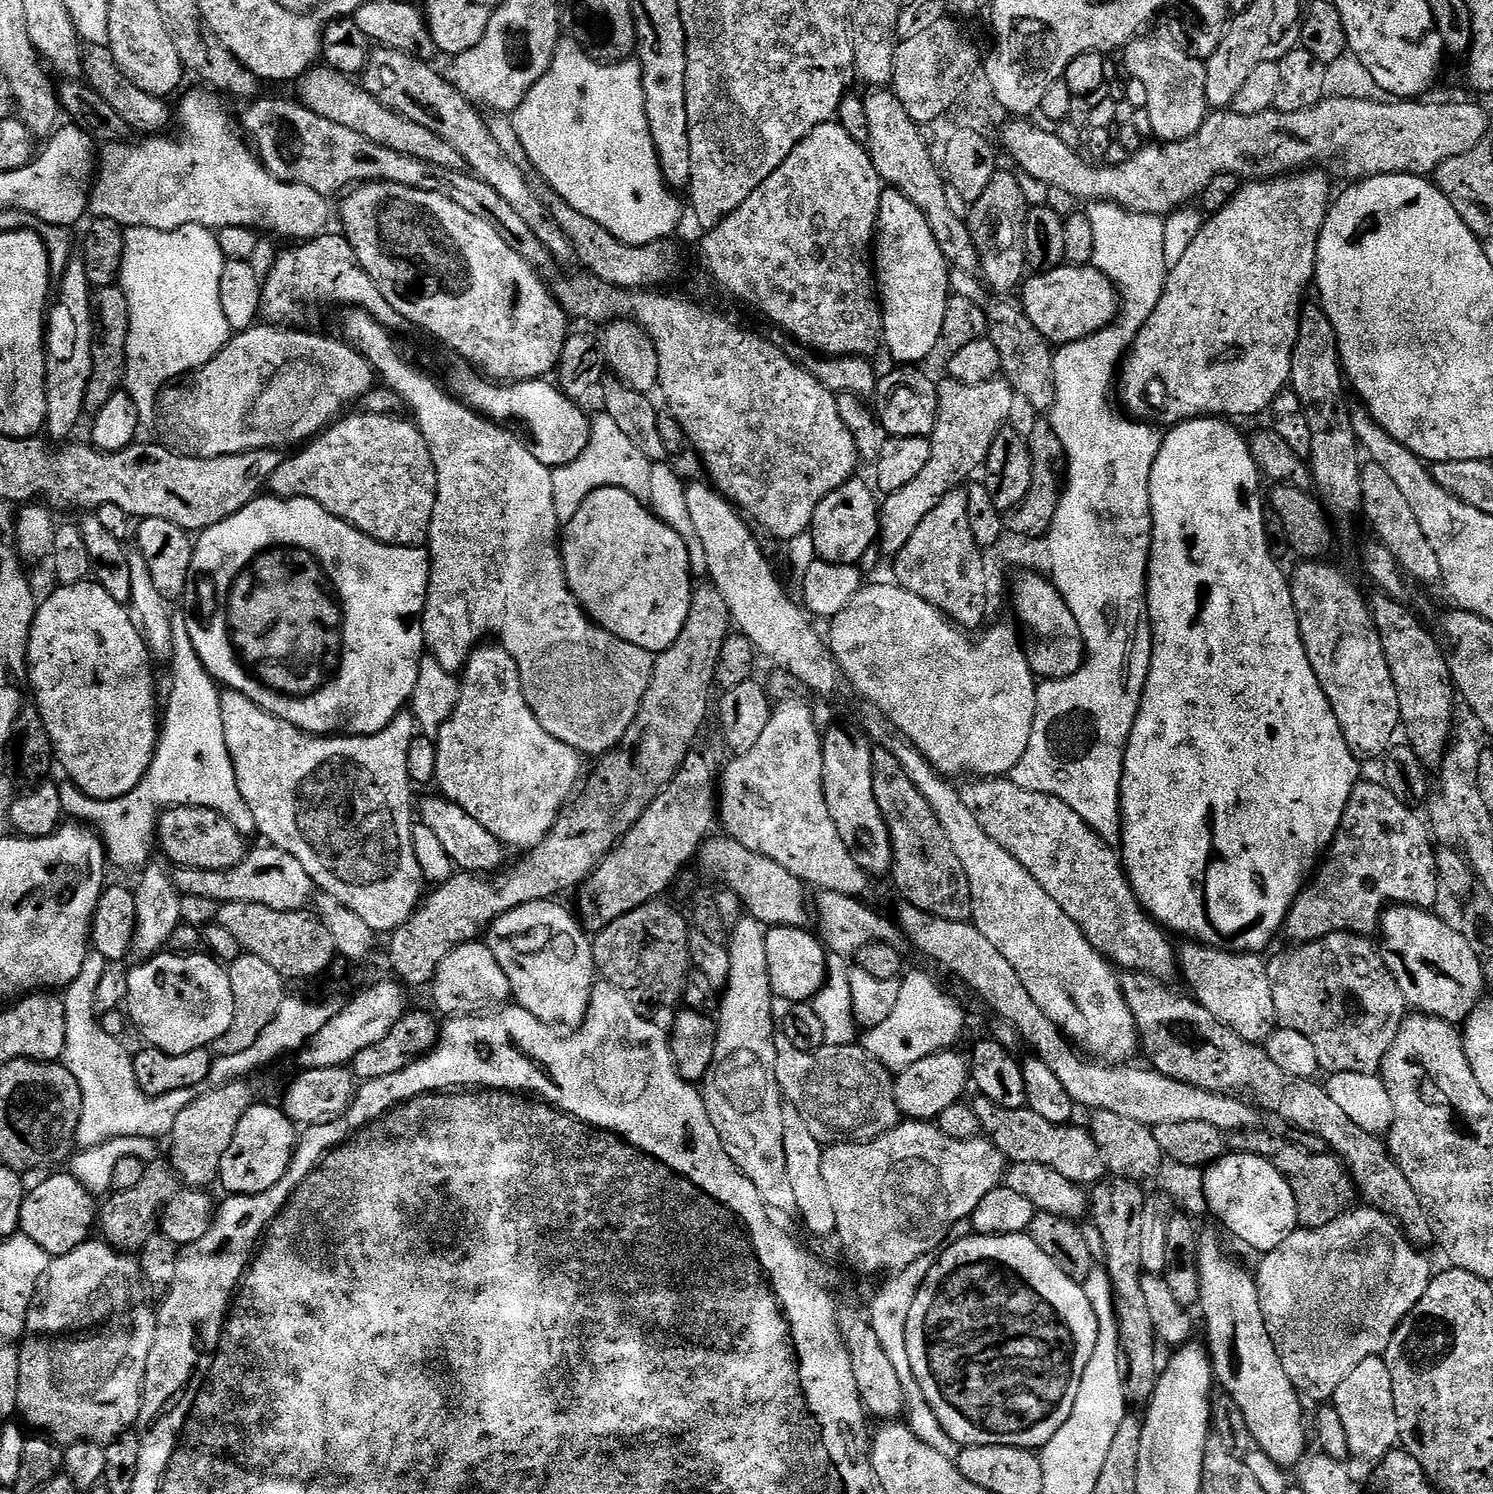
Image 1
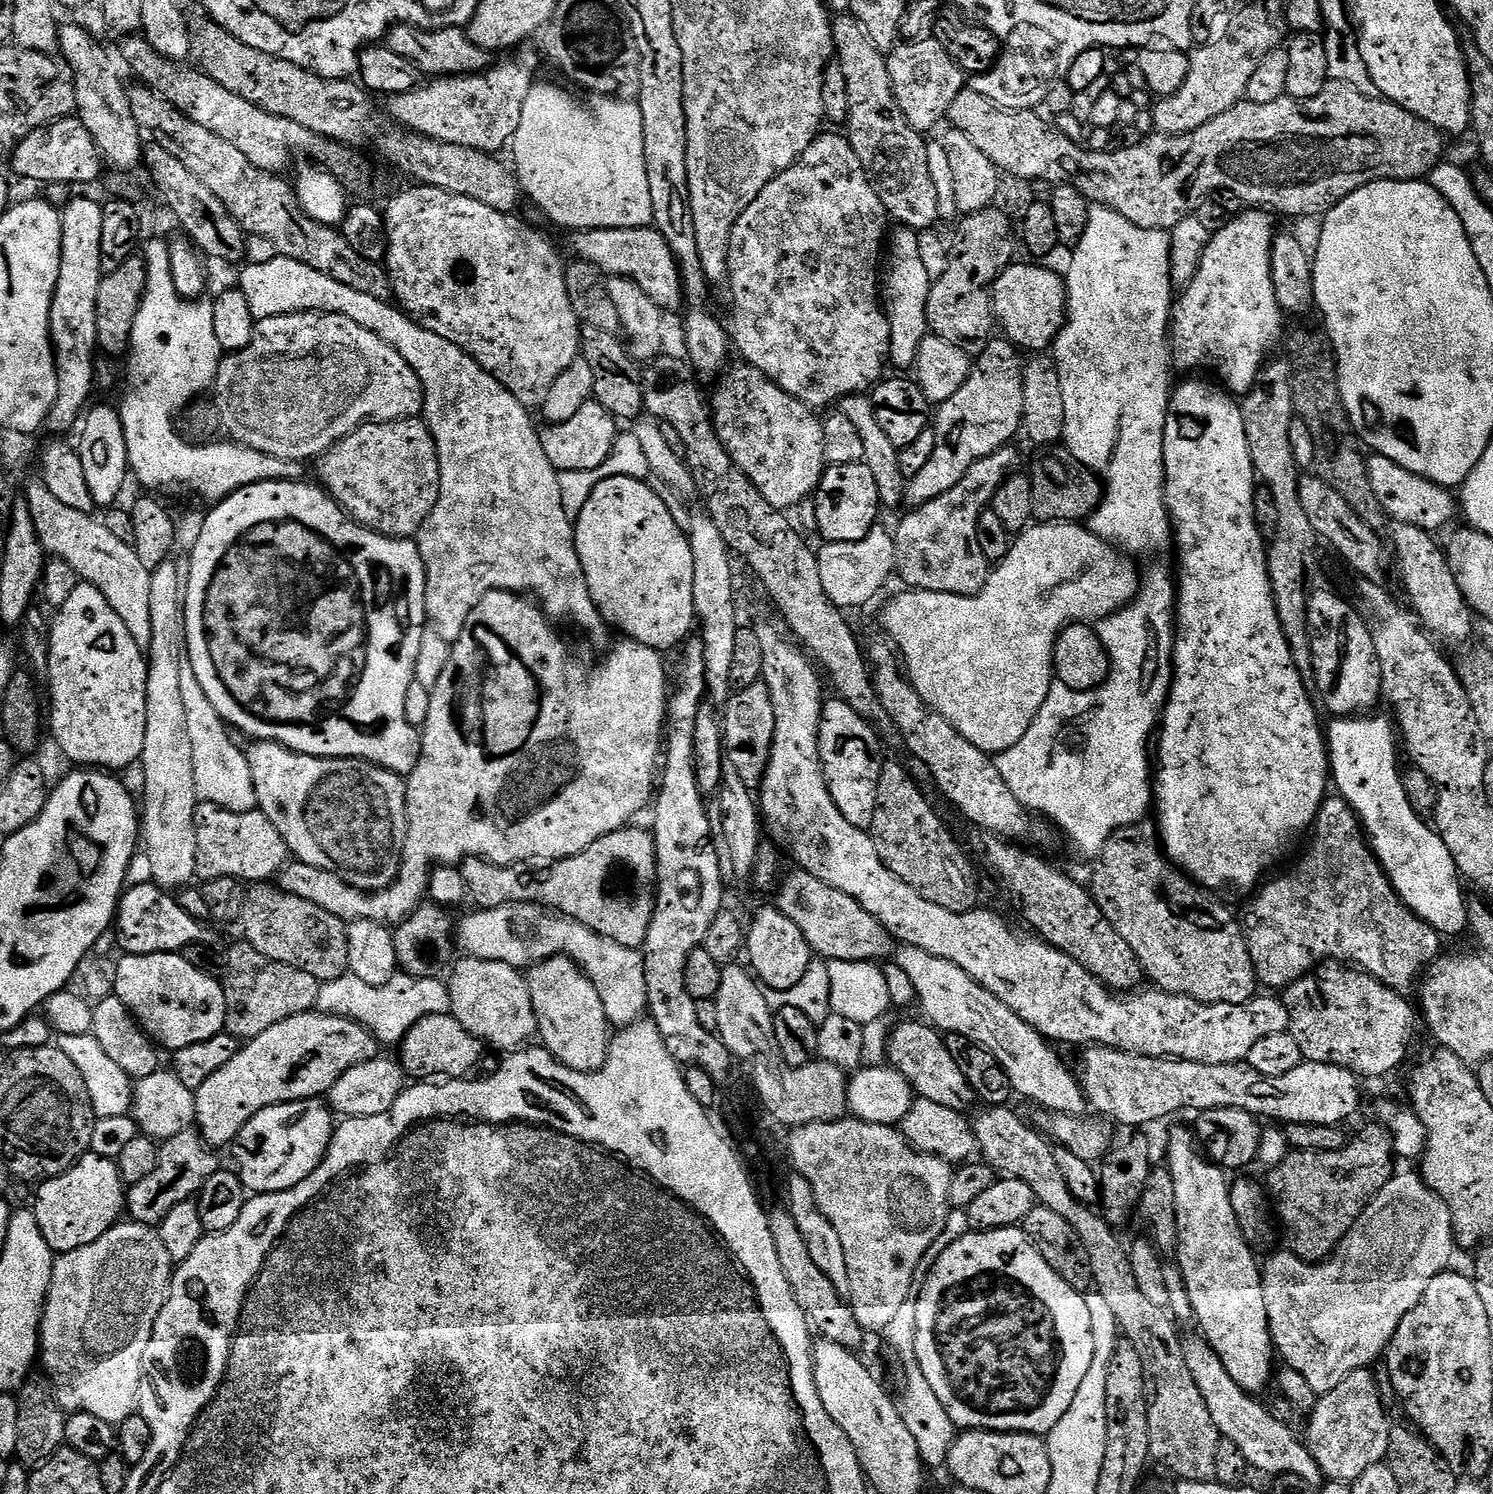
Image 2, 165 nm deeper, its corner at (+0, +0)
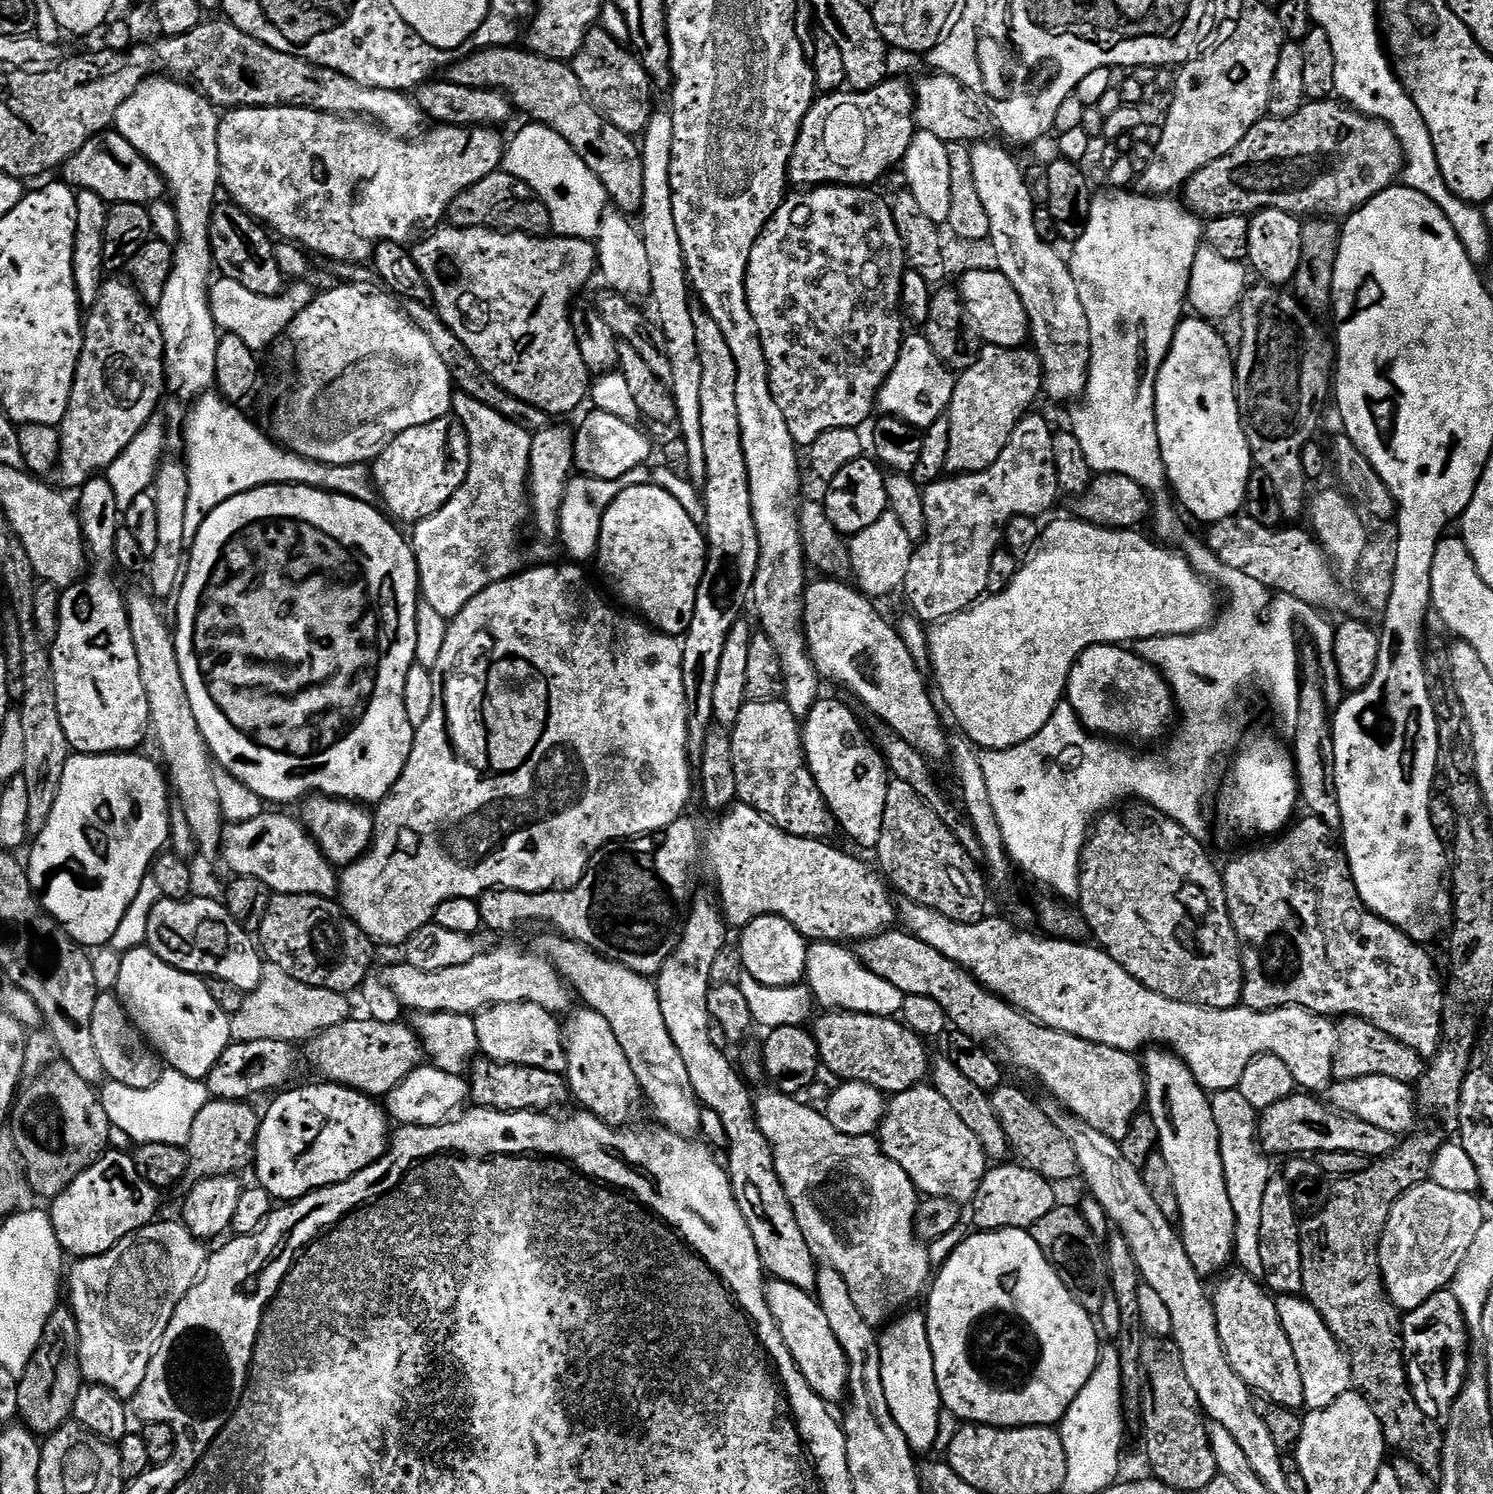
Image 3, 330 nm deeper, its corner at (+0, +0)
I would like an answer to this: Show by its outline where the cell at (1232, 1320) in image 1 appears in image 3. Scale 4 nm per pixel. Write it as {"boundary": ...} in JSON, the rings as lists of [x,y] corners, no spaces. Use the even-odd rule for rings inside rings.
{"boundary":[[[1152,1046],[1143,1053],[1142,1069],[1146,1112],[1156,1127],[1158,1154],[1166,1158],[1174,1177],[1174,1194],[1178,1194],[1180,1240],[1200,1277],[1215,1277],[1229,1267],[1228,1263],[1233,1263],[1235,1220],[1226,1192],[1218,1129],[1211,1114],[1209,1093],[1198,1086],[1190,1069],[1163,1047]]]}

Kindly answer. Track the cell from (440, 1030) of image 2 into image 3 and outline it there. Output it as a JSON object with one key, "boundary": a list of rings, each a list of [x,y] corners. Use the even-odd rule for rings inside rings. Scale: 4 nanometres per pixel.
{"boundary":[[[477,1058],[471,1061],[466,1073],[470,1100],[478,1108],[495,1108],[497,1112],[547,1112],[560,1110],[564,1103],[569,1103],[570,1089],[567,1079],[561,1073],[550,1070],[527,1068],[517,1064],[500,1064],[497,1060]]]}

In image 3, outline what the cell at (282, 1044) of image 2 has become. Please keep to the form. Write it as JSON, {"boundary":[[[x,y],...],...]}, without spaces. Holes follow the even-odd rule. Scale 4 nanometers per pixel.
{"boundary":[[[350,1018],[307,1041],[308,1060],[321,1072],[325,1081],[353,1088],[373,1098],[387,1097],[398,1082],[425,1059],[419,1036],[407,1023],[387,1024],[367,1018]]]}

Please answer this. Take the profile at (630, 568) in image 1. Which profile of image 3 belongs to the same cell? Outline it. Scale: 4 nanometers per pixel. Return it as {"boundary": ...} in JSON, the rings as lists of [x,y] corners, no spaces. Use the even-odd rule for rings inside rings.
{"boundary":[[[629,483],[609,500],[612,501],[608,508],[606,504],[603,509],[598,565],[604,571],[613,594],[620,596],[619,603],[625,609],[633,608],[636,611],[633,613],[647,621],[657,632],[683,637],[690,626],[690,618],[694,618],[694,598],[698,598],[698,586],[708,561],[708,545],[697,517],[695,520],[684,509],[683,502],[674,493],[656,484]]]}

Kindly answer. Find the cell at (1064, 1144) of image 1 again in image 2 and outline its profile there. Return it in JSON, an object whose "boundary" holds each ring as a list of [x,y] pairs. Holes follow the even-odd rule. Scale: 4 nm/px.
{"boundary":[[[927,1022],[920,1024],[902,1024],[891,1031],[888,1043],[888,1060],[891,1067],[897,1068],[910,1082],[913,1093],[919,1099],[938,1102],[938,1106],[946,1106],[946,1110],[967,1113],[971,1104],[977,1103],[976,1091],[966,1082],[962,1070],[958,1070],[958,1062],[954,1062],[954,1054],[946,1046],[944,1036]]]}

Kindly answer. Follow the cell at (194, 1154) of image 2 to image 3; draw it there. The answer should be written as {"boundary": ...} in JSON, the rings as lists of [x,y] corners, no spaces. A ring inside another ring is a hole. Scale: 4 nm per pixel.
{"boundary":[[[209,1099],[207,1104],[198,1110],[198,1118],[194,1118],[194,1126],[190,1130],[190,1138],[186,1145],[188,1150],[188,1176],[196,1180],[205,1180],[211,1176],[230,1176],[240,1174],[244,1167],[251,1165],[256,1158],[256,1139],[262,1119],[259,1111],[252,1109],[253,1105],[239,1100]]]}

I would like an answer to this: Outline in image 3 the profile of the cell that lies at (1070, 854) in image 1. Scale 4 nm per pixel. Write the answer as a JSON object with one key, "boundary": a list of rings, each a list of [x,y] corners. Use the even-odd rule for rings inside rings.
{"boundary":[[[816,578],[804,590],[804,638],[808,642],[808,656],[812,664],[825,681],[833,680],[836,684],[845,684],[866,707],[872,711],[871,715],[878,720],[884,720],[914,750],[918,750],[929,762],[949,759],[949,735],[944,734],[940,720],[936,717],[936,708],[932,705],[932,698],[928,688],[924,685],[924,678],[920,674],[916,660],[906,650],[899,631],[892,628],[876,613],[876,608],[871,599],[863,592],[852,587],[845,581],[835,578]]]}

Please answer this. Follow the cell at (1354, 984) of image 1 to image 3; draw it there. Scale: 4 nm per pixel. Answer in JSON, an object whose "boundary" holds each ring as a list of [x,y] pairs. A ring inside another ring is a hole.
{"boundary":[[[1342,1016],[1336,1025],[1336,1060],[1332,1063],[1332,1074],[1337,1080],[1349,1080],[1359,1076],[1382,1074],[1403,1084],[1412,1084],[1422,1075],[1422,1058],[1402,1042],[1390,1038],[1378,1026],[1366,1022],[1361,1016]]]}

